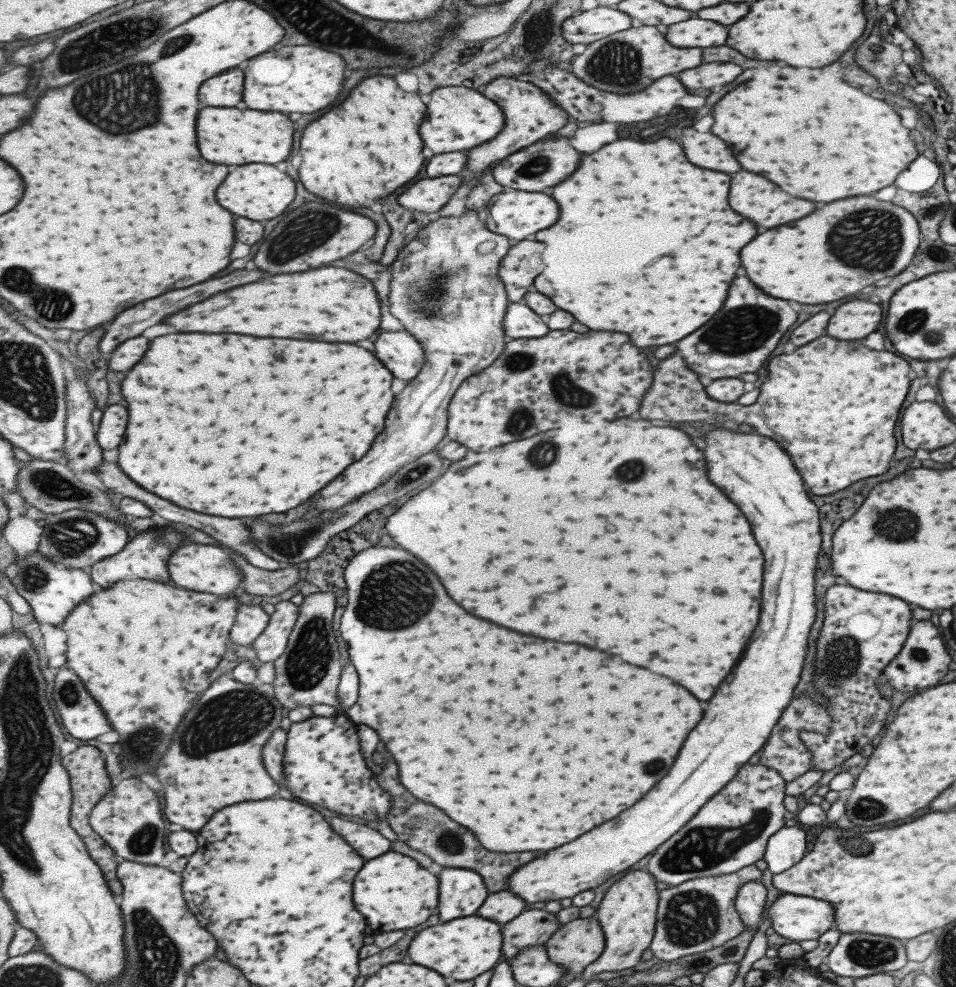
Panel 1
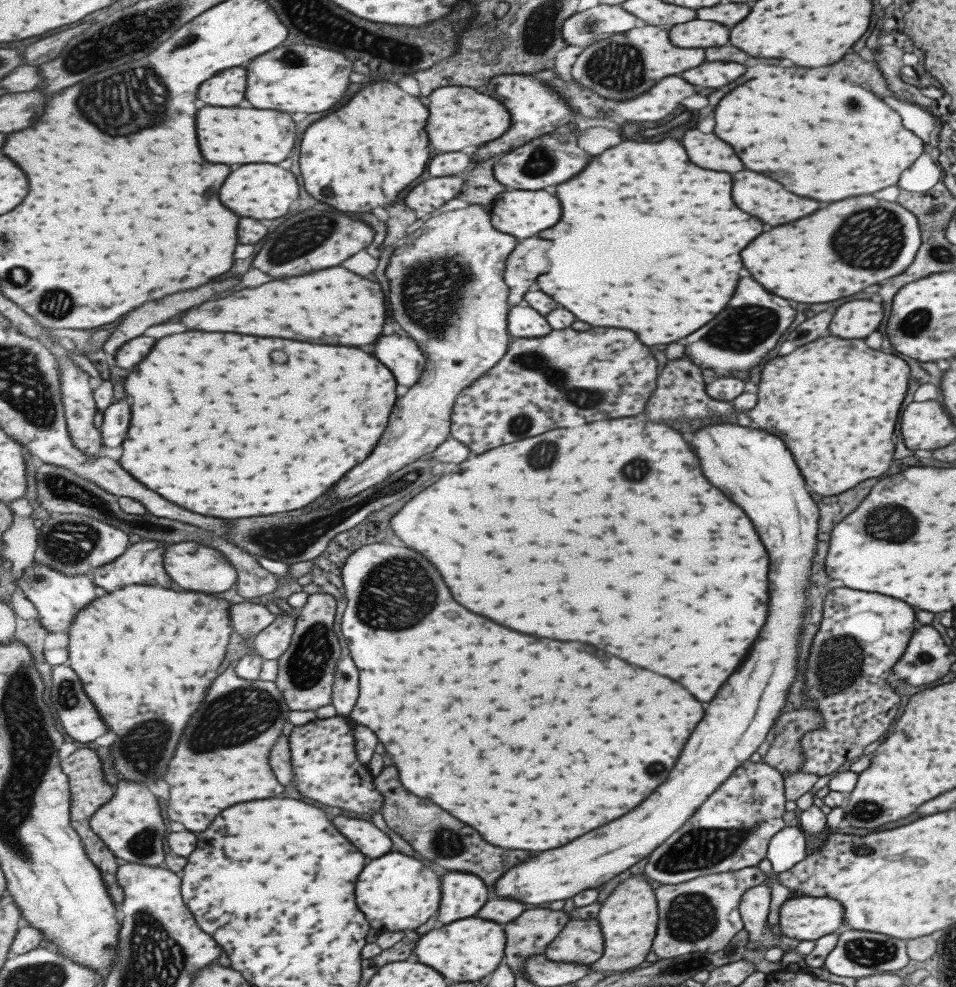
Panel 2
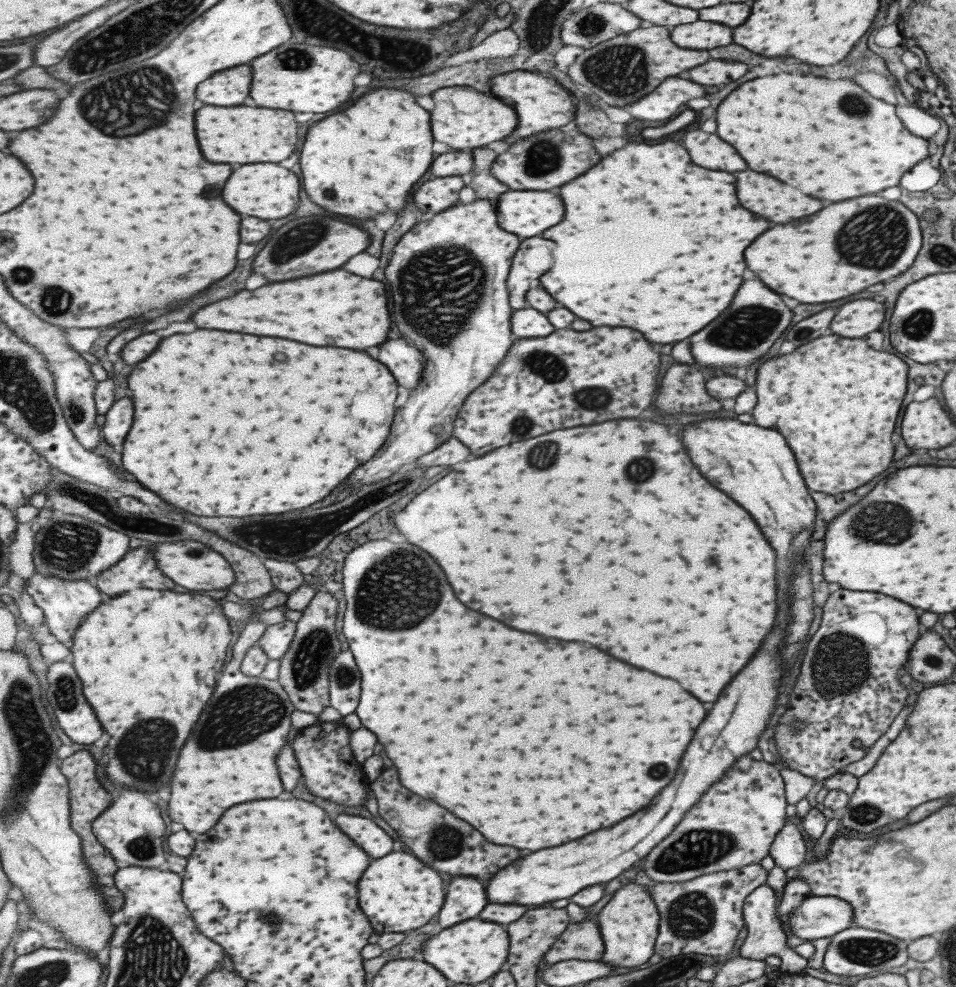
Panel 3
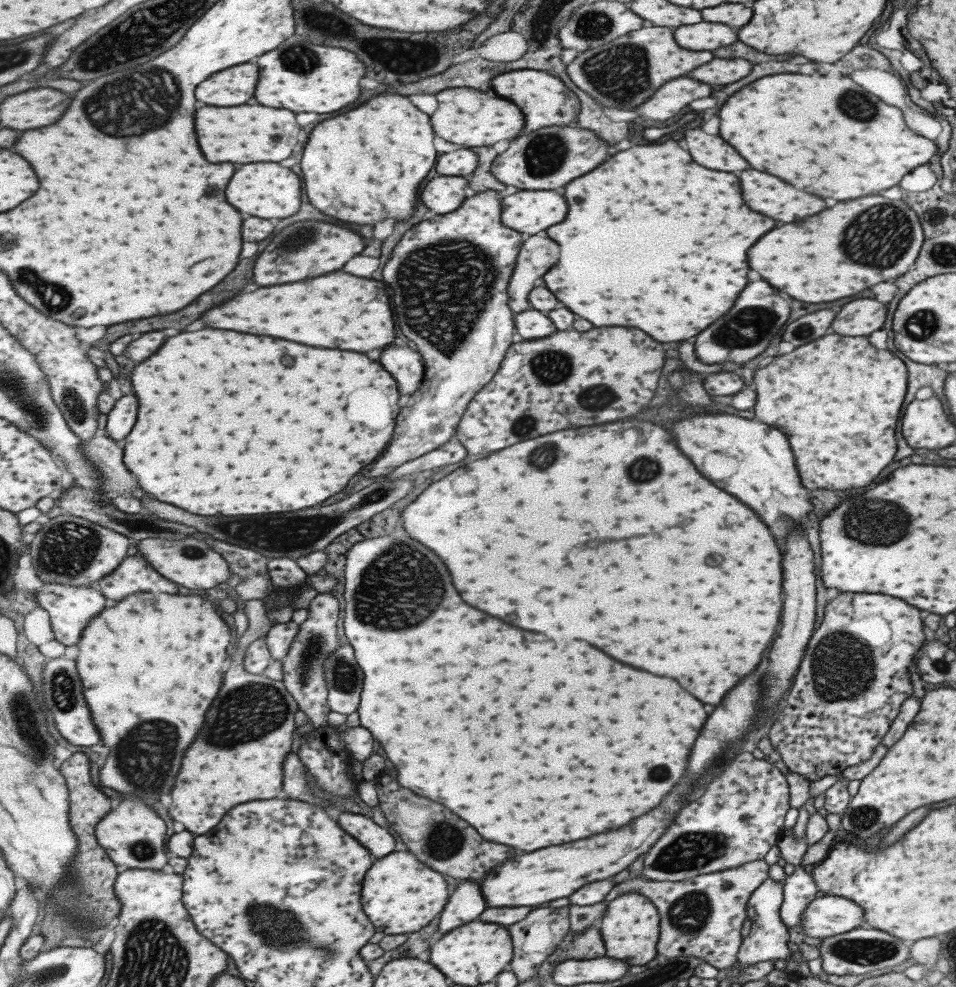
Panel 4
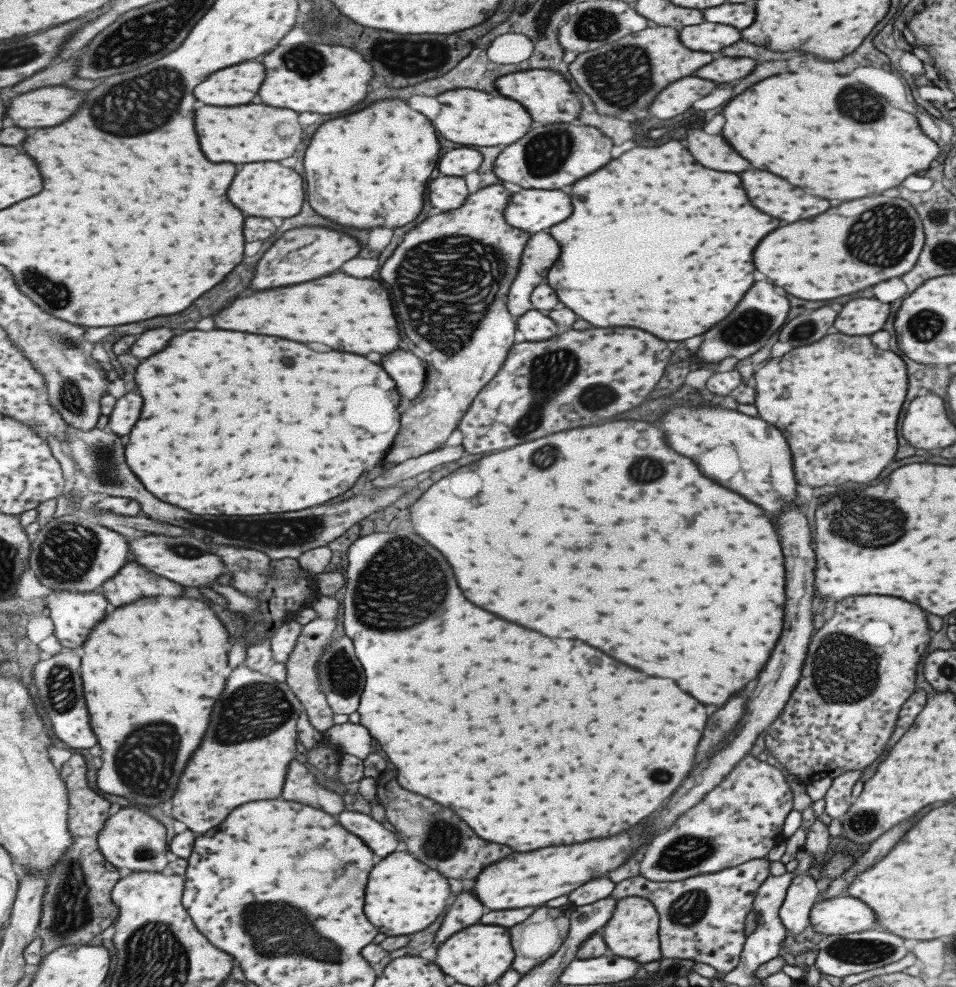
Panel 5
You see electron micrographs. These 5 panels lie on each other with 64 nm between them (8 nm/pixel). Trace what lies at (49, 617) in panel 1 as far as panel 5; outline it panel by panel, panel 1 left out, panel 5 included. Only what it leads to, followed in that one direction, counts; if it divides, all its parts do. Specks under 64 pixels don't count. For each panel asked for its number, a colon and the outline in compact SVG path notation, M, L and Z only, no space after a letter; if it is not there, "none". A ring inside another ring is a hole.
2: M43 564L31 566L31 570L27 570L21 576L21 580L17 580L17 584L39 610L39 620L41 620L43 628L53 634L57 634L57 632L69 634L73 630L73 626L77 626L77 614L83 608L87 608L89 604L93 604L97 598L105 596L105 590L95 586L91 578L87 578L87 576L71 578L71 576L61 574L61 572L53 570L51 566L43 566Z
3: M35 574L33 584L27 586L27 592L33 596L39 608L43 608L51 634L63 644L63 642L75 642L81 626L85 626L85 618L105 602L103 592L93 588L91 582L67 582L63 578L49 578L45 574Z
4: M45 584L45 590L39 592L37 600L41 608L49 612L55 638L63 646L79 646L85 636L85 630L89 630L91 620L99 616L107 606L107 598L101 592L93 588L75 588L75 586L65 586L65 584Z
5: M51 592L49 610L55 624L55 636L67 650L83 648L89 638L105 622L111 604L101 594L79 594L79 592Z

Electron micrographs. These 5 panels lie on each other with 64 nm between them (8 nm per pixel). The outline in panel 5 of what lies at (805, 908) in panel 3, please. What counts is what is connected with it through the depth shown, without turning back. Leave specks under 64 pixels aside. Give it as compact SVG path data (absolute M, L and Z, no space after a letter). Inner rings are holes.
M849 894L841 898L829 898L823 902L815 902L809 912L809 922L815 932L827 934L827 936L885 930L879 924L875 910L869 904Z

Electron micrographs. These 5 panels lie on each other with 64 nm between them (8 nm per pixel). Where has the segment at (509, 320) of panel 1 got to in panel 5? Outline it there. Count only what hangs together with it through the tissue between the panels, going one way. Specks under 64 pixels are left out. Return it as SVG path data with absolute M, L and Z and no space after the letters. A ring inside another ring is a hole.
M541 310L527 312L519 320L519 330L525 334L527 342L549 342L561 334L557 320Z

